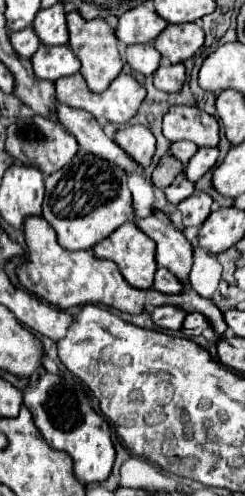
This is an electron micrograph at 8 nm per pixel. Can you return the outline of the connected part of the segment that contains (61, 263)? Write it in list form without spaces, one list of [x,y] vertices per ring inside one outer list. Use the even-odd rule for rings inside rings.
[[[36,215],[34,219],[26,219],[22,231],[26,237],[28,257],[22,265],[16,267],[16,275],[18,275],[18,281],[22,287],[26,287],[30,293],[38,295],[46,303],[60,307],[60,309],[70,309],[70,307],[86,305],[86,303],[98,303],[98,305],[114,307],[124,313],[140,313],[140,311],[144,311],[144,305],[154,305],[154,307],[176,305],[188,313],[202,313],[210,321],[210,327],[216,333],[216,339],[222,339],[226,335],[228,327],[222,319],[220,309],[212,301],[200,297],[196,291],[188,289],[178,295],[158,295],[150,289],[148,291],[134,289],[126,283],[126,279],[118,271],[118,265],[114,265],[112,261],[98,259],[92,251],[66,251],[66,249],[62,249],[56,241],[54,229],[50,227],[50,223],[46,223],[44,217]]]

